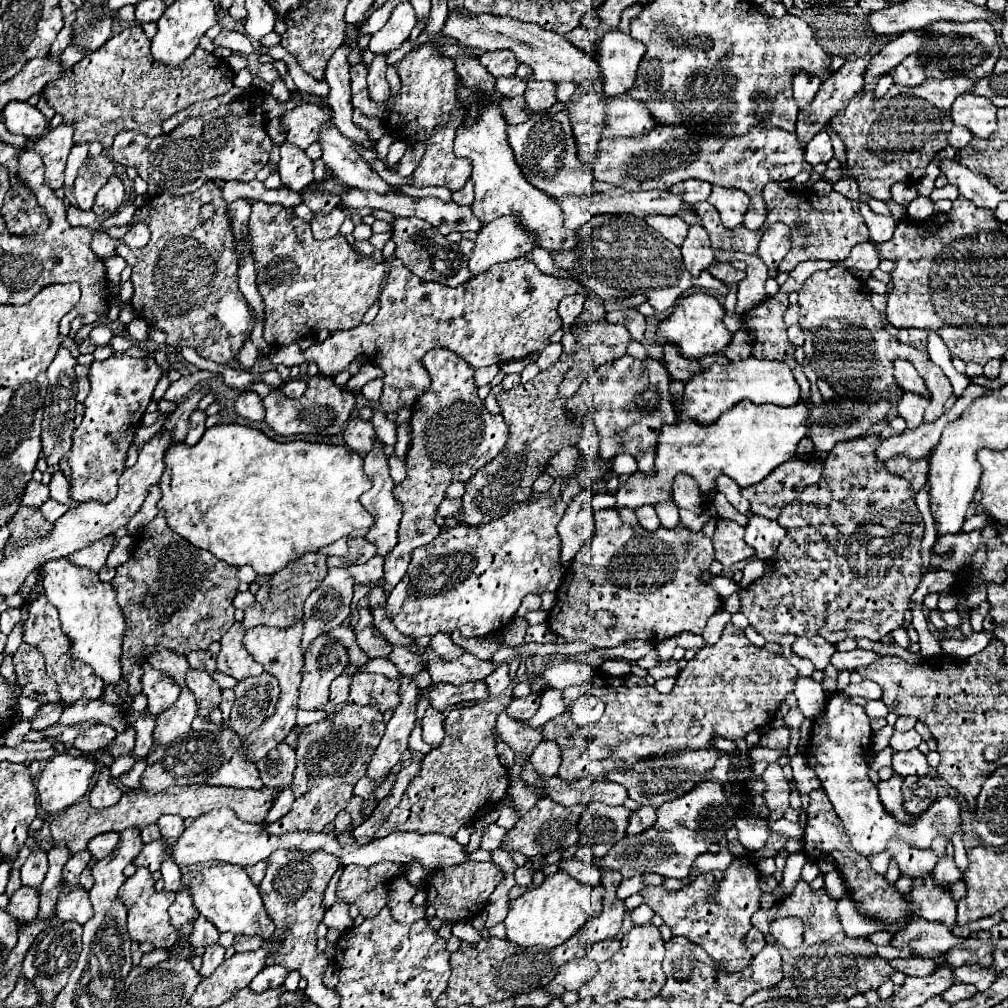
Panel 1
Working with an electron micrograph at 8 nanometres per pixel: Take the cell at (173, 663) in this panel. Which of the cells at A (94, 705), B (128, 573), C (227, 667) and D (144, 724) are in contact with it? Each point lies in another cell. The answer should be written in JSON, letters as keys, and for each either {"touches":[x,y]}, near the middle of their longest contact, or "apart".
{"A":"apart","B":{"touches":[167,648]},"C":"apart","D":"apart"}

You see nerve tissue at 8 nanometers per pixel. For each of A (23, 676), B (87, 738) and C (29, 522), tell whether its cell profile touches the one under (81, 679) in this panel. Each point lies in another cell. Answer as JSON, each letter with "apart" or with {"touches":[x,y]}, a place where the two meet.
{"A":{"touches":[45,667]},"B":"apart","C":"apart"}

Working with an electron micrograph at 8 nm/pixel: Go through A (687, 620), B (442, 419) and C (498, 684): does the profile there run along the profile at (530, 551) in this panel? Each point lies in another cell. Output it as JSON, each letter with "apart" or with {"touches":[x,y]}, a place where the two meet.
{"A":{"touches":[561,580]},"B":{"touches":[410,560]},"C":"apart"}

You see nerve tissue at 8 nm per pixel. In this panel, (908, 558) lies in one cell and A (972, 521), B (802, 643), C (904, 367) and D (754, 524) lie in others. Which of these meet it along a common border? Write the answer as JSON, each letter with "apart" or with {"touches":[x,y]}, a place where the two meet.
{"A":"apart","B":{"touches":[820,636]},"C":"apart","D":{"touches":[780,539]}}

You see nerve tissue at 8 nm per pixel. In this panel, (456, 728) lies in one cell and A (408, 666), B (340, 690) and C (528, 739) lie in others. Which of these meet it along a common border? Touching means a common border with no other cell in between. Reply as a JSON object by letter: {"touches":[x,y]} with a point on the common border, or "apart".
{"A":"apart","B":"apart","C":{"touches":[496,719]}}

